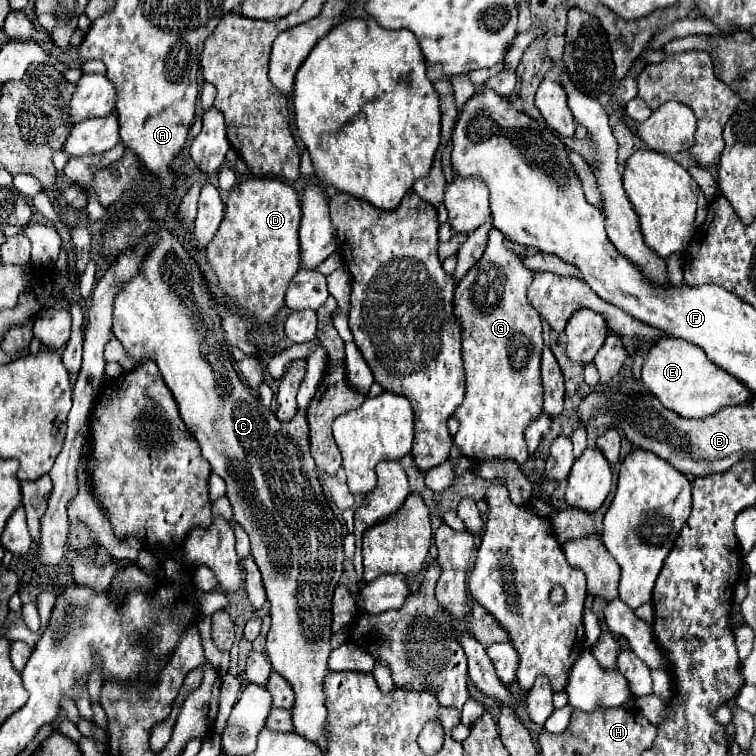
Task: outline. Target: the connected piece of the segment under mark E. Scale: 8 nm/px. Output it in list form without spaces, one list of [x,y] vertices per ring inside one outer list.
[[[664,337],[650,347],[642,365],[642,383],[666,409],[690,419],[708,417],[726,405],[744,405],[754,397],[740,379],[708,361],[704,349],[674,337]]]

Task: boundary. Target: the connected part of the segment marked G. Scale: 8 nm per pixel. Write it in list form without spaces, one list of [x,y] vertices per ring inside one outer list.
[[[492,229],[482,259],[456,285],[454,315],[462,329],[466,397],[456,411],[460,429],[454,441],[476,463],[512,459],[522,465],[528,459],[524,427],[542,411],[540,355],[544,341],[540,315],[526,297],[532,271],[502,241],[504,235]]]

